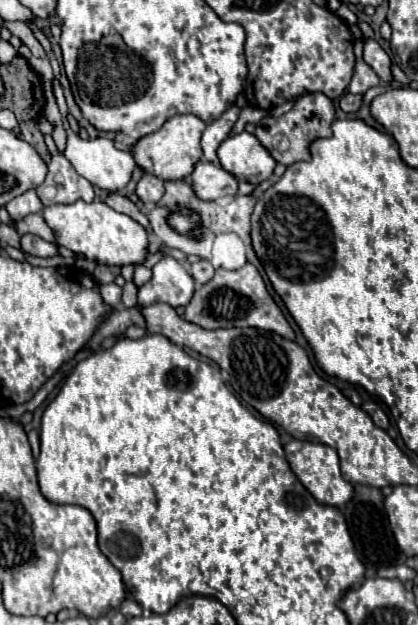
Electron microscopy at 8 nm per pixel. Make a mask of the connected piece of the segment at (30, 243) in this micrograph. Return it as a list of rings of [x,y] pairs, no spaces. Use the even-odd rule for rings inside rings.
[[[22,235],[22,249],[26,253],[38,255],[38,257],[54,257],[58,253],[56,243],[48,243],[48,241],[40,239],[38,235]]]

